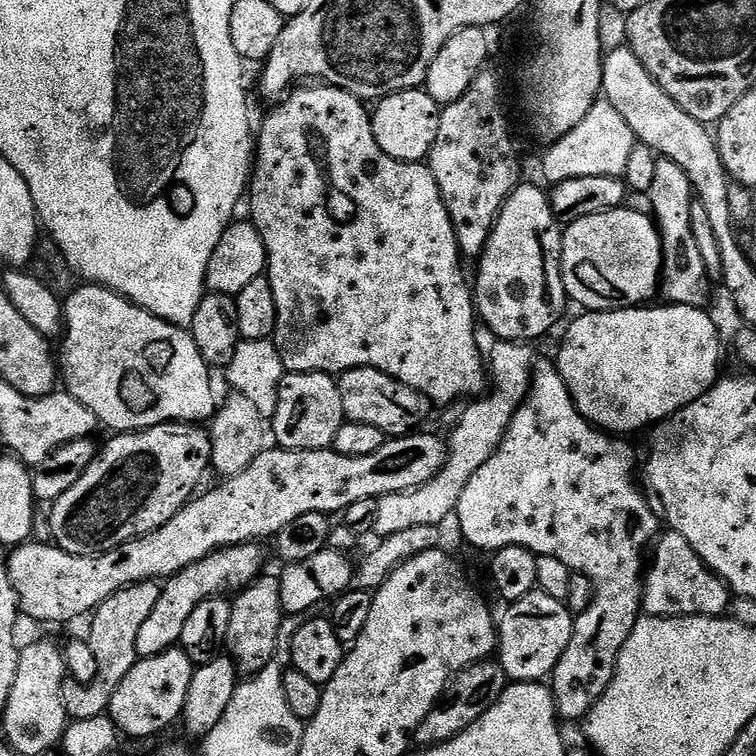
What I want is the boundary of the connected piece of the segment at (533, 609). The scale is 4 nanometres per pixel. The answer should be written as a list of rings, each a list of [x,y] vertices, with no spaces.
[[[534,591],[526,594],[518,602],[508,604],[505,607],[504,617],[498,620],[498,659],[502,670],[512,682],[544,682],[552,675],[552,671],[558,666],[566,646],[570,646],[572,637],[572,625],[574,617],[568,605],[558,598],[550,598],[550,594],[542,591]]]

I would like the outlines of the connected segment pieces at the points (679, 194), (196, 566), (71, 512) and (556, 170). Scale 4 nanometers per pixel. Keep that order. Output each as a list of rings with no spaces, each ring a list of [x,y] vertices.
[[[658,159],[658,166],[654,169],[654,182],[646,194],[646,200],[652,203],[651,211],[654,213],[654,223],[660,234],[660,245],[664,255],[664,267],[662,269],[662,296],[669,304],[681,304],[682,306],[694,306],[707,309],[710,301],[710,277],[706,270],[706,262],[702,262],[702,254],[698,251],[698,242],[694,239],[694,226],[690,226],[690,210],[694,193],[690,178],[686,178],[686,170],[678,166],[678,162]]]
[[[249,542],[235,544],[233,548],[222,548],[219,552],[211,552],[206,559],[186,566],[178,574],[167,577],[163,581],[160,597],[150,613],[150,618],[147,618],[138,633],[138,656],[140,658],[157,656],[167,648],[177,647],[182,634],[182,626],[186,626],[186,618],[194,614],[194,609],[202,601],[227,593],[227,588],[232,588],[231,590],[244,588],[261,575],[259,547],[261,548],[259,543]]]
[[[173,422],[113,435],[82,478],[62,498],[51,501],[56,547],[75,556],[99,556],[170,522],[193,499],[212,459],[211,435],[200,428],[192,422]]]
[[[601,98],[594,106],[590,106],[590,114],[586,114],[586,118],[582,118],[574,130],[570,130],[549,147],[552,149],[544,156],[544,176],[552,186],[570,178],[623,177],[630,150],[634,150],[637,142],[634,130],[626,126],[626,118],[622,118],[622,114],[618,114],[618,110],[614,110],[608,100]]]

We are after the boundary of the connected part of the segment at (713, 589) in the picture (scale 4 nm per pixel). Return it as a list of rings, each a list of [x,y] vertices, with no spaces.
[[[664,530],[657,535],[654,541],[654,549],[656,553],[651,553],[650,563],[647,565],[646,571],[642,576],[644,586],[644,595],[642,597],[642,612],[646,616],[724,616],[732,607],[734,593],[729,588],[727,582],[714,574],[706,566],[706,562],[702,562],[702,558],[698,558],[696,551],[690,546],[690,542],[686,542],[686,538],[682,538],[682,534],[671,530]]]

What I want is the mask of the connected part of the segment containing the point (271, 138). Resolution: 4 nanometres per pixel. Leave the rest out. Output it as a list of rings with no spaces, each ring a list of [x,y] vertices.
[[[300,86],[289,91],[273,108],[276,109],[265,118],[260,130],[258,128],[258,139],[254,144],[254,167],[250,177],[250,222],[260,231],[266,246],[266,275],[270,290],[274,290],[274,306],[278,310],[272,340],[276,343],[285,369],[288,372],[343,374],[352,368],[377,368],[379,372],[401,380],[415,392],[420,392],[433,405],[452,404],[459,396],[479,397],[486,388],[486,360],[482,352],[480,356],[480,344],[476,341],[478,313],[474,307],[474,292],[469,281],[468,284],[464,281],[464,272],[460,269],[462,253],[456,241],[454,226],[442,202],[438,182],[434,182],[434,174],[428,169],[427,163],[407,164],[385,154],[374,138],[369,109],[364,109],[367,108],[365,101],[341,88]]]

